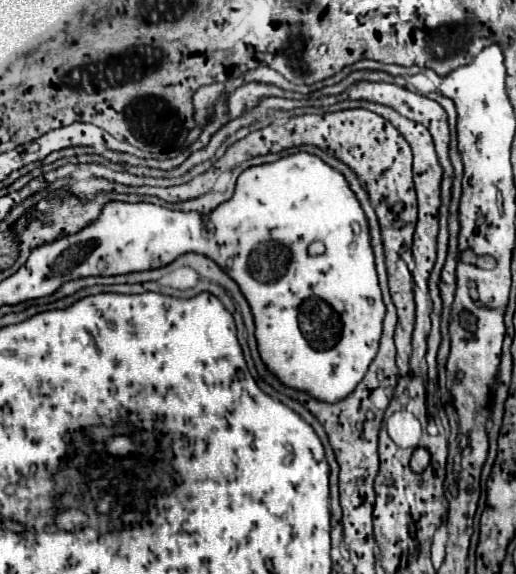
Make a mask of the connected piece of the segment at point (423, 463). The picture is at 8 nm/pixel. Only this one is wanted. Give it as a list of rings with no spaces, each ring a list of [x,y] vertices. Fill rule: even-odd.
[[[415,448],[415,452],[413,452],[413,456],[411,456],[411,470],[413,472],[417,472],[417,474],[421,474],[427,466],[429,466],[429,460],[431,460],[431,454],[429,454],[429,450],[425,450],[425,448]]]

